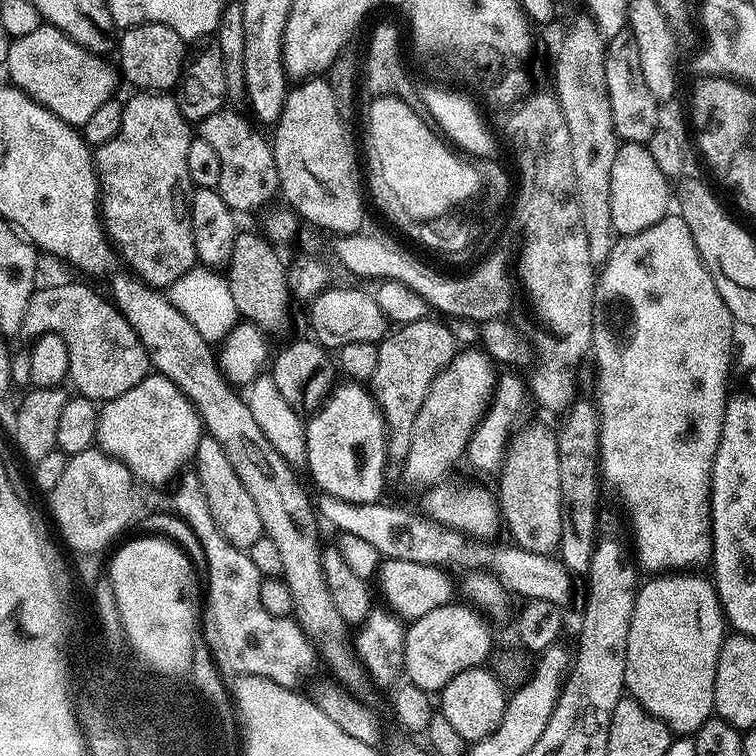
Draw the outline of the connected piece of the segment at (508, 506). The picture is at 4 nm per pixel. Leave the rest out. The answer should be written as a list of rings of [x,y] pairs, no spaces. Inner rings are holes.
[[[555,444],[554,447],[544,448],[544,450],[514,450],[509,447],[498,478],[500,478],[499,515],[506,525],[507,535],[510,537],[516,532],[512,540],[520,536],[519,542],[515,544],[519,548],[528,544],[528,550],[530,548],[551,548],[556,552],[556,549],[552,547],[552,544],[555,544],[558,549],[560,546],[556,540],[556,520],[562,522],[564,517],[562,514],[562,482],[558,482],[558,446]]]

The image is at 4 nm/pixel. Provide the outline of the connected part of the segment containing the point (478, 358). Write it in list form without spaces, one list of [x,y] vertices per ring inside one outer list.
[[[477,349],[457,353],[455,359],[436,376],[426,402],[414,418],[410,451],[402,465],[404,482],[410,489],[426,490],[440,483],[456,462],[463,459],[467,444],[493,397],[494,370],[491,357]]]

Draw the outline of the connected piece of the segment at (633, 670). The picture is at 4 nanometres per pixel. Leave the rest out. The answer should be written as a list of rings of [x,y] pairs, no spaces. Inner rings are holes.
[[[688,570],[671,574],[656,574],[639,585],[630,634],[626,638],[626,674],[624,688],[650,715],[663,722],[672,734],[696,734],[703,724],[713,719],[714,674],[718,666],[720,648],[726,639],[726,621],[720,607],[719,594],[707,575],[691,576]]]

